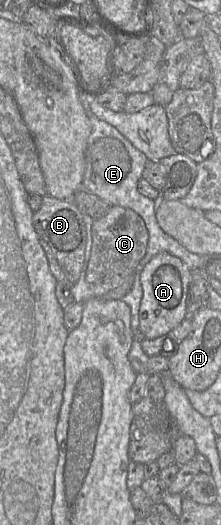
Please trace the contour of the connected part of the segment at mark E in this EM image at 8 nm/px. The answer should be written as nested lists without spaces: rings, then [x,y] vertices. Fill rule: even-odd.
[[[87,107],[87,116],[92,125],[92,131],[87,140],[85,151],[85,171],[82,179],[82,189],[89,191],[107,202],[110,206],[130,208],[142,217],[148,230],[149,240],[145,256],[138,264],[130,291],[121,299],[130,307],[131,329],[139,328],[139,309],[143,296],[139,280],[141,269],[158,253],[167,252],[183,261],[192,270],[199,268],[202,256],[188,251],[183,245],[159,226],[156,219],[157,200],[152,200],[138,191],[138,182],[148,158],[137,150],[115,127],[97,118]]]

